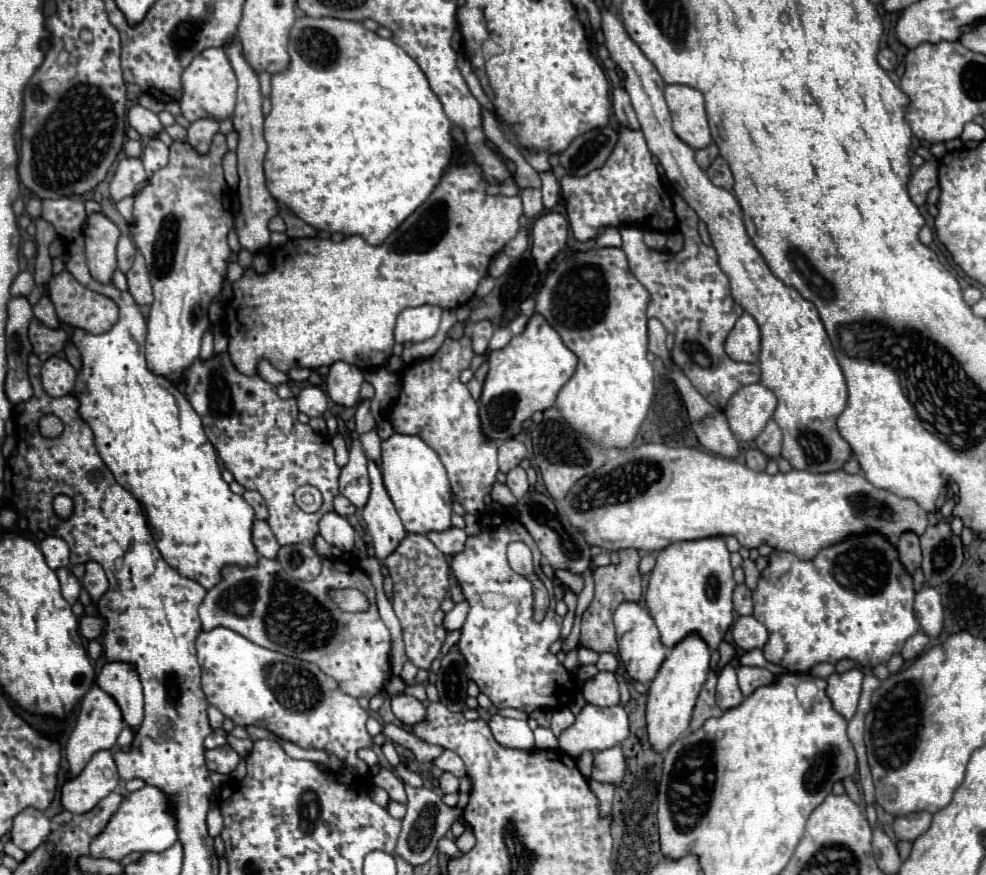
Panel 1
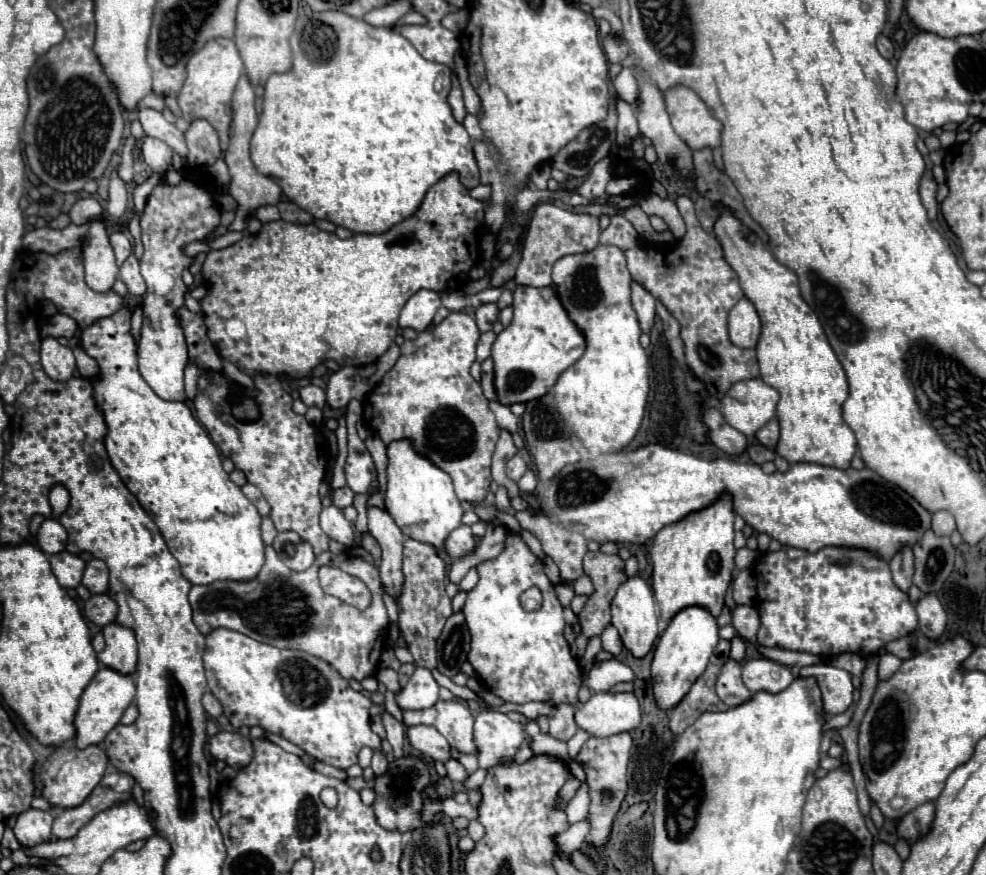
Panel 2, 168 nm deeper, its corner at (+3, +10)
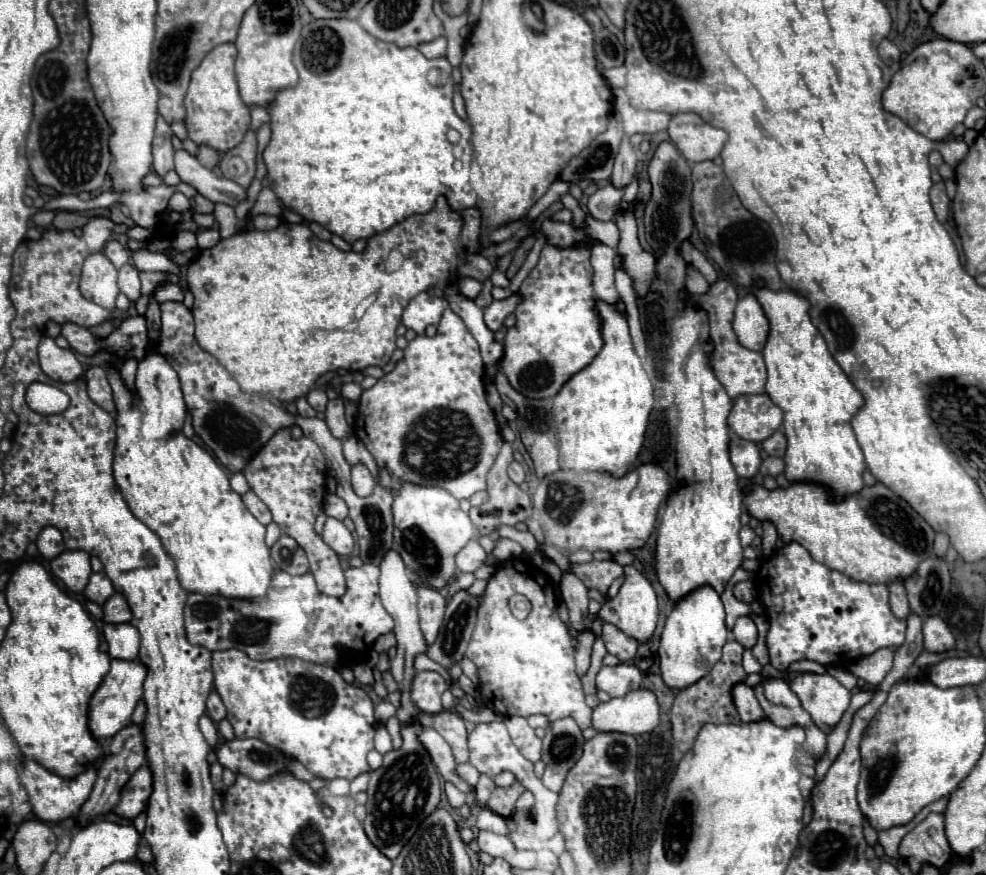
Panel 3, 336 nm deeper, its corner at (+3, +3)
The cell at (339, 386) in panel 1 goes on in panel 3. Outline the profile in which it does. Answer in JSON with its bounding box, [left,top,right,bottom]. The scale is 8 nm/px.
[326,399,352,439]

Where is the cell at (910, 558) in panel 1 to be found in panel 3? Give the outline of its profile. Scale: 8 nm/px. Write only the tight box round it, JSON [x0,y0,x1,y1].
[888,581,910,621]

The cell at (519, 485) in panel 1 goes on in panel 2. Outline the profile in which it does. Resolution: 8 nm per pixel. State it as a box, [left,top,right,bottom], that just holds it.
[506,454,526,482]

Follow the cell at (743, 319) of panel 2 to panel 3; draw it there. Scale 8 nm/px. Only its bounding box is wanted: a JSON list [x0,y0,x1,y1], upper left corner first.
[734,293,770,351]

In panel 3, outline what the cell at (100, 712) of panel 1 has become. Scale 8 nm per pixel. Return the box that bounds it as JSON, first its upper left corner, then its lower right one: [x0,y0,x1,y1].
[90,659,148,739]

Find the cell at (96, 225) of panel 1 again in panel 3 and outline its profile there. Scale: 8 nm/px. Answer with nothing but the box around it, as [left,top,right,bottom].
[80,253,118,311]

